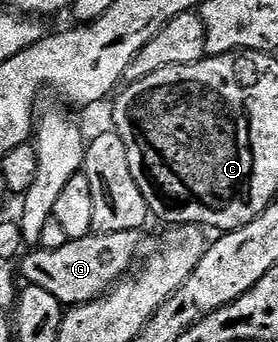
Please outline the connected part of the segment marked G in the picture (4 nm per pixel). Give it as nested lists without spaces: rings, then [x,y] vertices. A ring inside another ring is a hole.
[[[135,231],[107,233],[106,235],[94,233],[82,239],[70,239],[67,245],[63,245],[63,249],[51,249],[50,251],[33,249],[20,256],[21,275],[28,286],[47,289],[47,293],[51,293],[51,297],[55,297],[63,305],[90,303],[92,299],[100,299],[114,283],[130,274],[129,266],[132,265],[133,258],[137,255],[137,238],[139,235]]]

